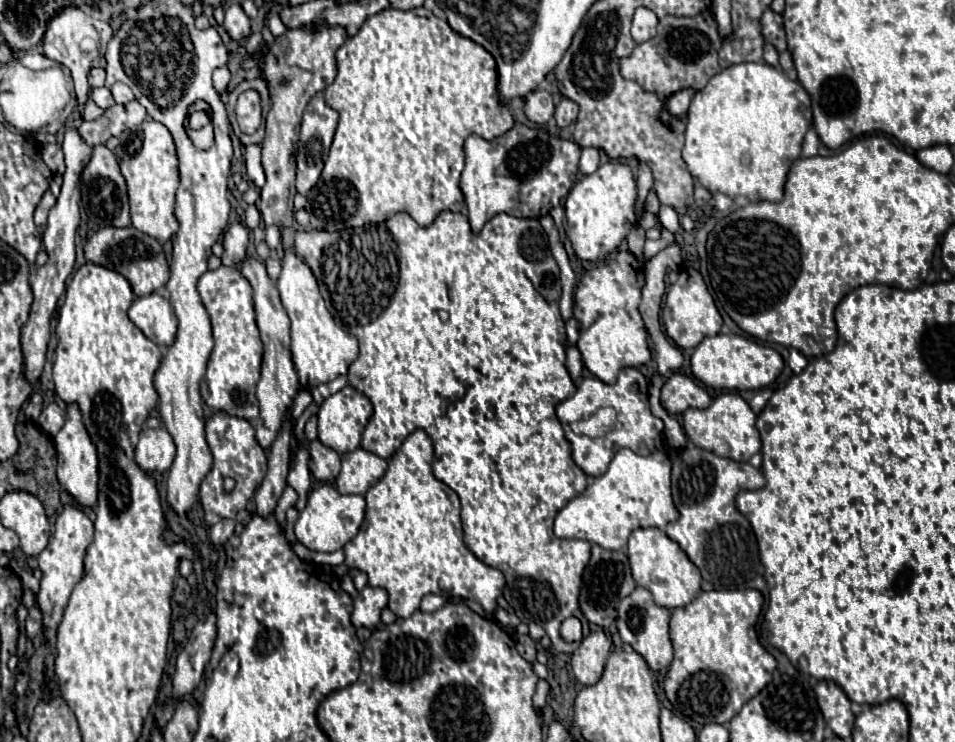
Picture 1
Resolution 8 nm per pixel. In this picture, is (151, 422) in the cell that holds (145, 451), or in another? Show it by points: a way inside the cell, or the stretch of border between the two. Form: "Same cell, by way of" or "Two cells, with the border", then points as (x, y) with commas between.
Same cell, by way of (143, 450), (148, 431)

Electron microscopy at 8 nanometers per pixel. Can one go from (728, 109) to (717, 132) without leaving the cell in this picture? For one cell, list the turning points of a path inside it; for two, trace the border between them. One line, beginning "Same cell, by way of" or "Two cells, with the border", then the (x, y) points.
Same cell, by way of (722, 134)

